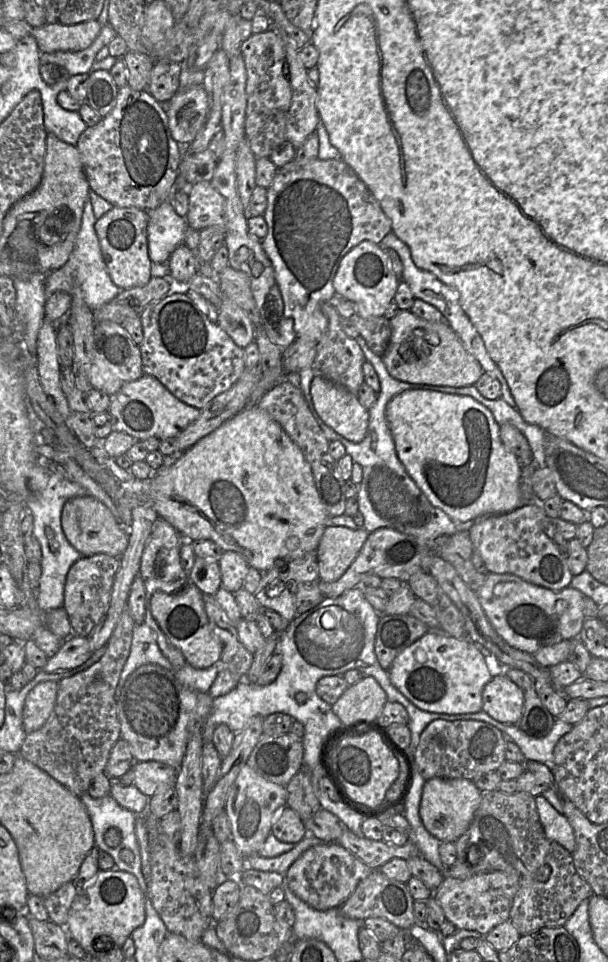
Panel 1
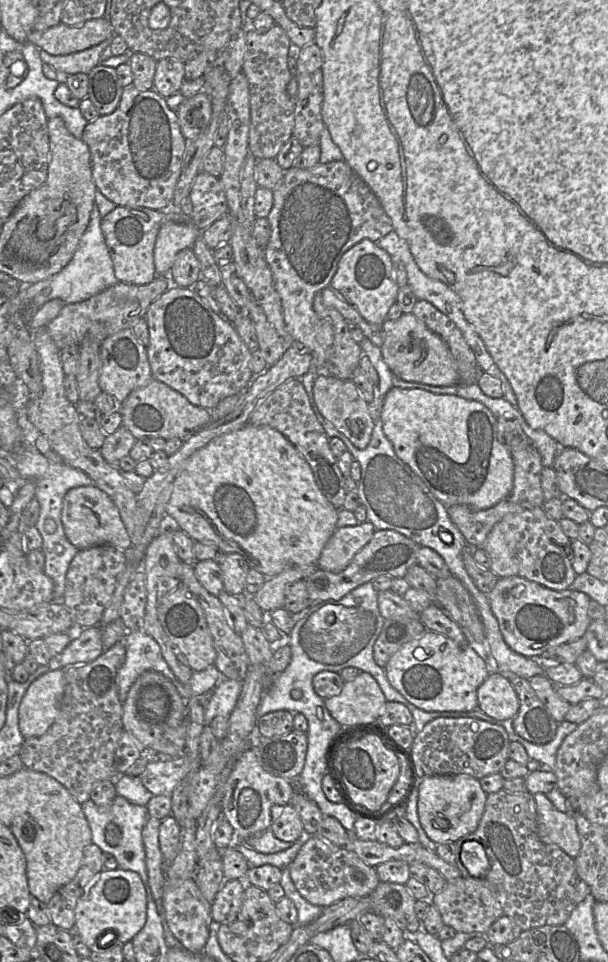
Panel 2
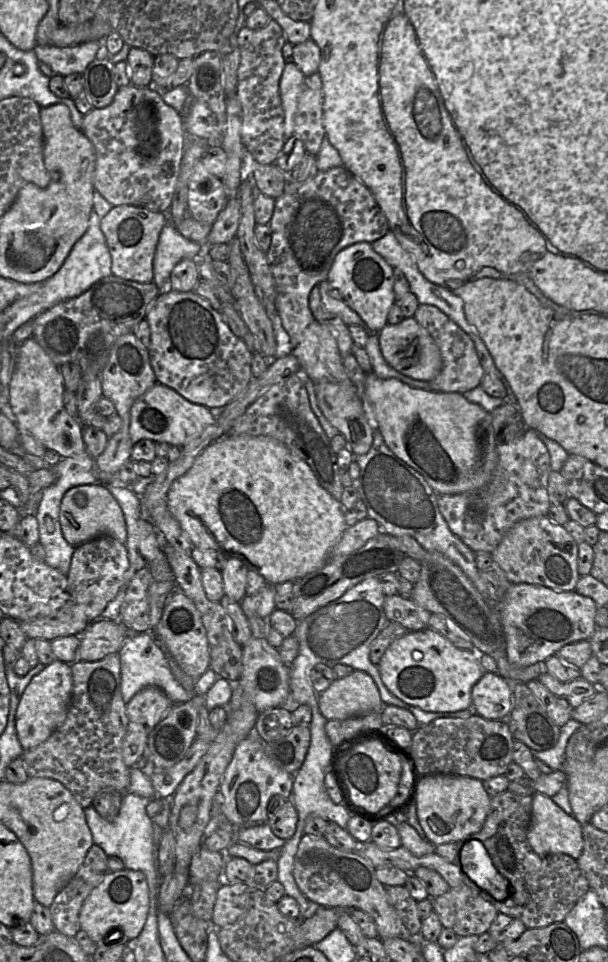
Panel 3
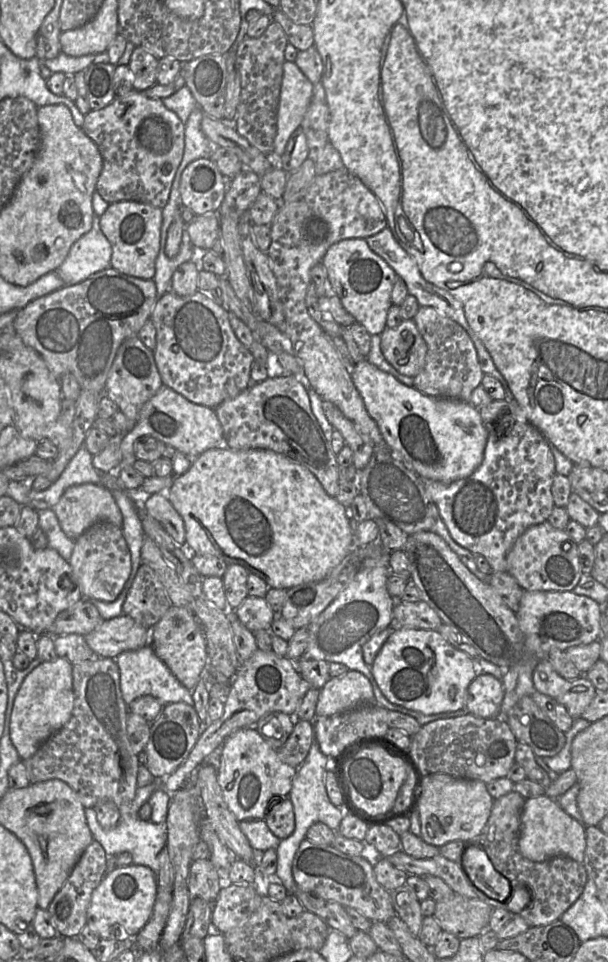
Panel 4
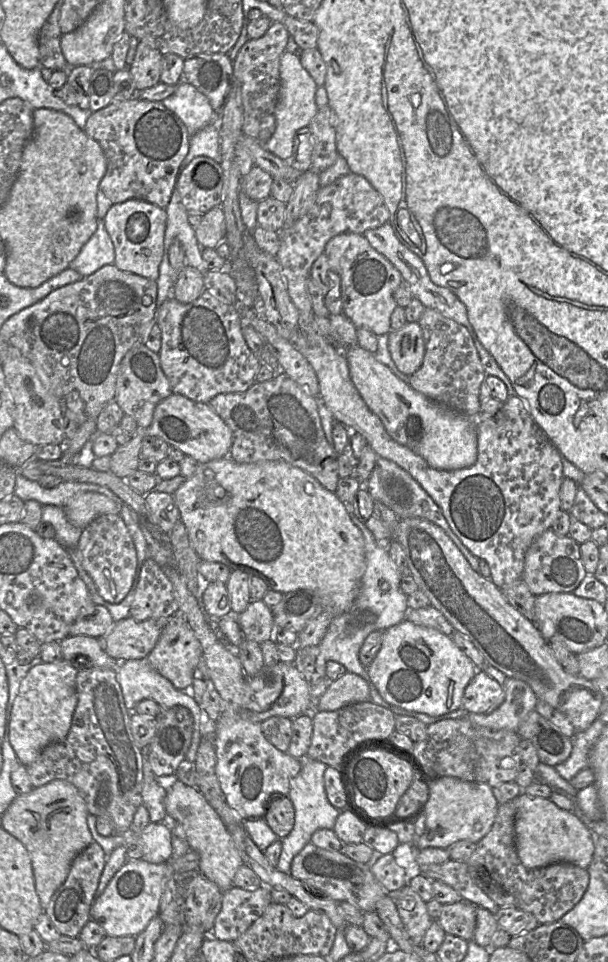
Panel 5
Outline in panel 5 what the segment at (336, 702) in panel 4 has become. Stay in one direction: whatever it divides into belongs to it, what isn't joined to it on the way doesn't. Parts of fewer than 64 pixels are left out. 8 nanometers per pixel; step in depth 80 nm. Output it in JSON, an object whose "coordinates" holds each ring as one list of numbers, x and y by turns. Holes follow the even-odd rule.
{"coordinates":[[347,671,331,682,320,698,316,710,334,711,368,700,371,698,367,682,359,675]]}

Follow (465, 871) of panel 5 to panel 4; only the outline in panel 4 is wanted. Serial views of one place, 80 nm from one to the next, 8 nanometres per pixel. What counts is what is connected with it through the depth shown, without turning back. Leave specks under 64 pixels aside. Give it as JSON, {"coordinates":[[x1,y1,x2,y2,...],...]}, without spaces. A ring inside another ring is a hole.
{"coordinates":[[401,850,393,854,383,854,381,857,385,857,393,866,408,875,436,876,455,893,487,903,487,896,474,886,461,863,448,860,441,855,429,859,415,859]]}

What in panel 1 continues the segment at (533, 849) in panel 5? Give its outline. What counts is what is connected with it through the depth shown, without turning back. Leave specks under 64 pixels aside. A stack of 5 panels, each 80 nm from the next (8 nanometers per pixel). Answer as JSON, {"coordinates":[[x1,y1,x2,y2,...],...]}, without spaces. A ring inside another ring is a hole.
{"coordinates":[[542,795,536,796,535,802,546,837,573,853,576,847,575,836,567,818,556,811]]}

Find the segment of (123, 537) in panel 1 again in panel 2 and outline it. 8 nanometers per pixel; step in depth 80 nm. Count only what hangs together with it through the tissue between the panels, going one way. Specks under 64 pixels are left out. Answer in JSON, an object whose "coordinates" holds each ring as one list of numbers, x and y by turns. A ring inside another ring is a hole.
{"coordinates":[[82,486,70,489,63,500,61,521,68,541,79,550,98,545,112,545,127,550,131,546,118,507,107,493,97,487]]}

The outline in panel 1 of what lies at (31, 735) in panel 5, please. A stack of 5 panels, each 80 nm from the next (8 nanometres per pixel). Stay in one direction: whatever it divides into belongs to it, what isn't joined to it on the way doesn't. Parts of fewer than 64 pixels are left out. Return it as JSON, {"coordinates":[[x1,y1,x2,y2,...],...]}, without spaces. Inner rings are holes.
{"coordinates":[[58,682,38,683,27,694,23,708,23,727,26,733,40,729,49,719,56,702]]}

